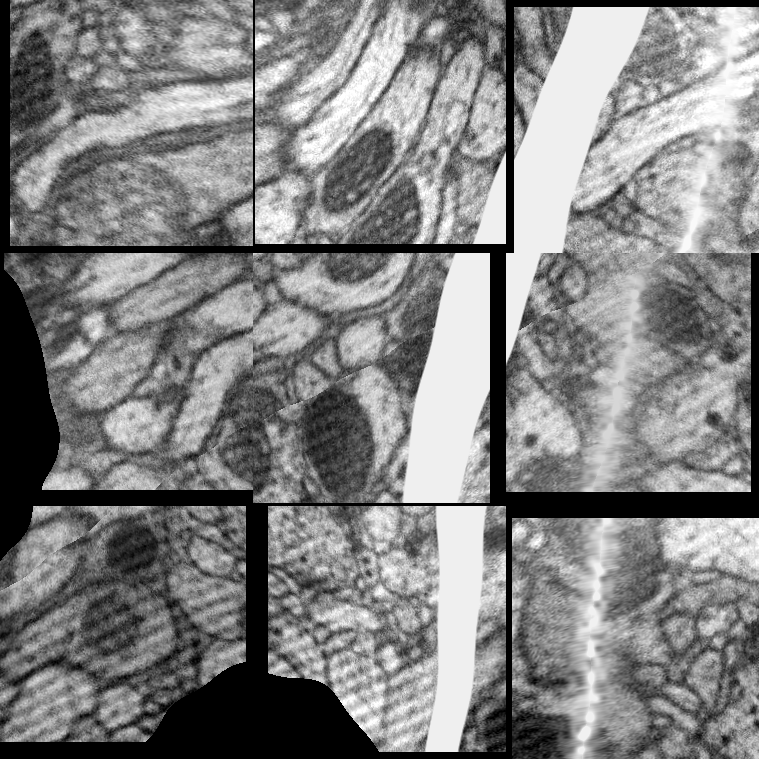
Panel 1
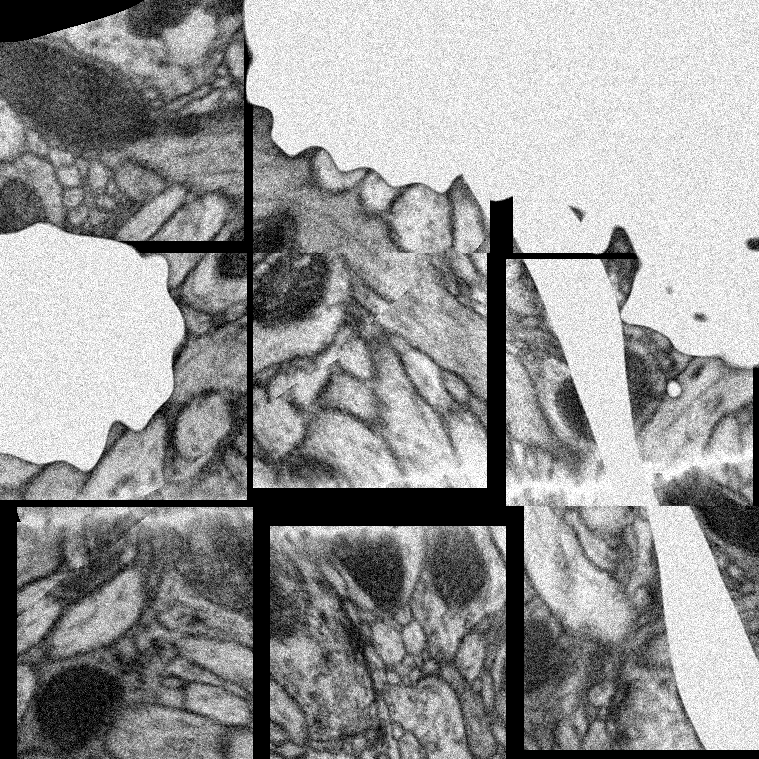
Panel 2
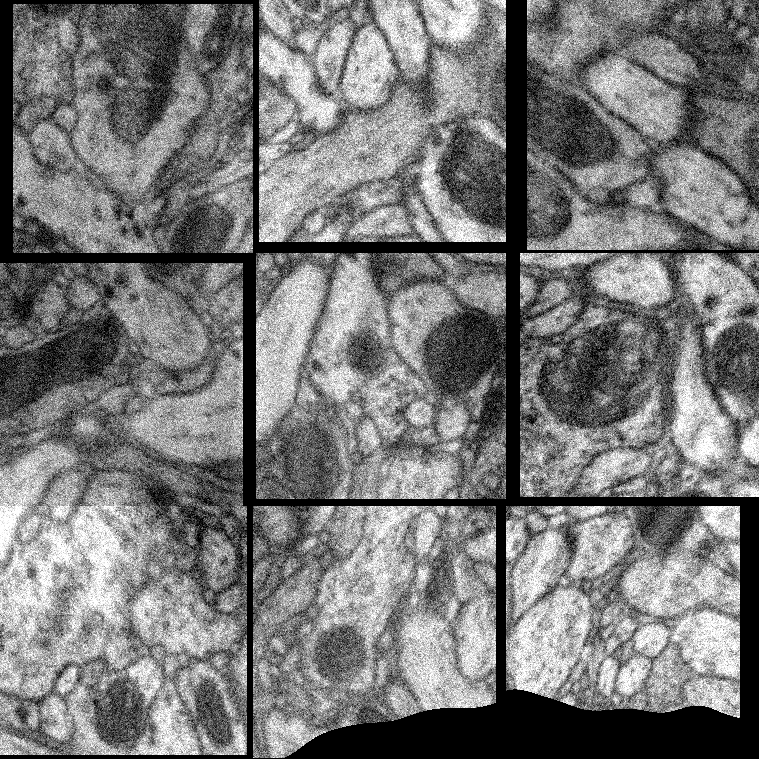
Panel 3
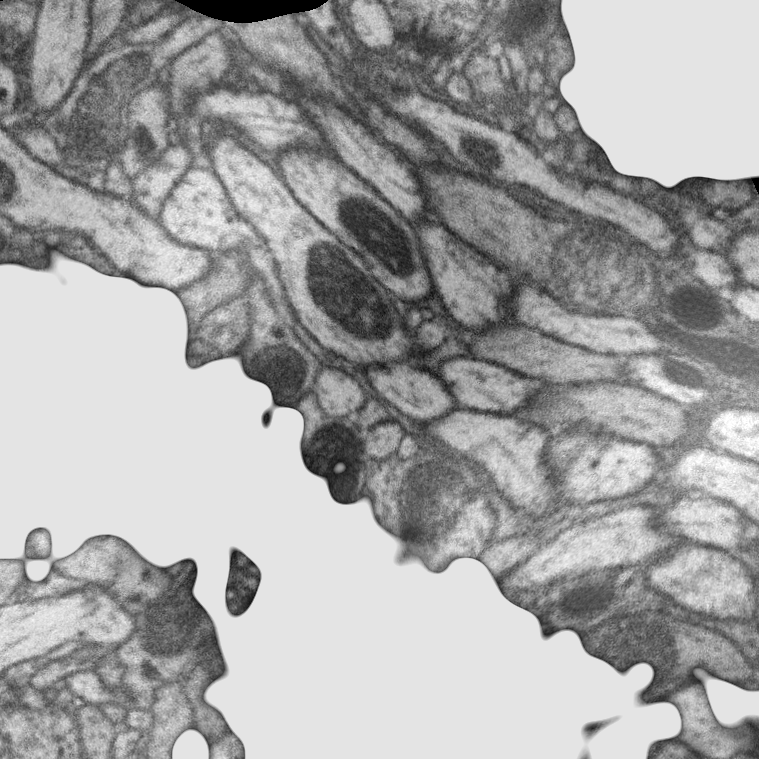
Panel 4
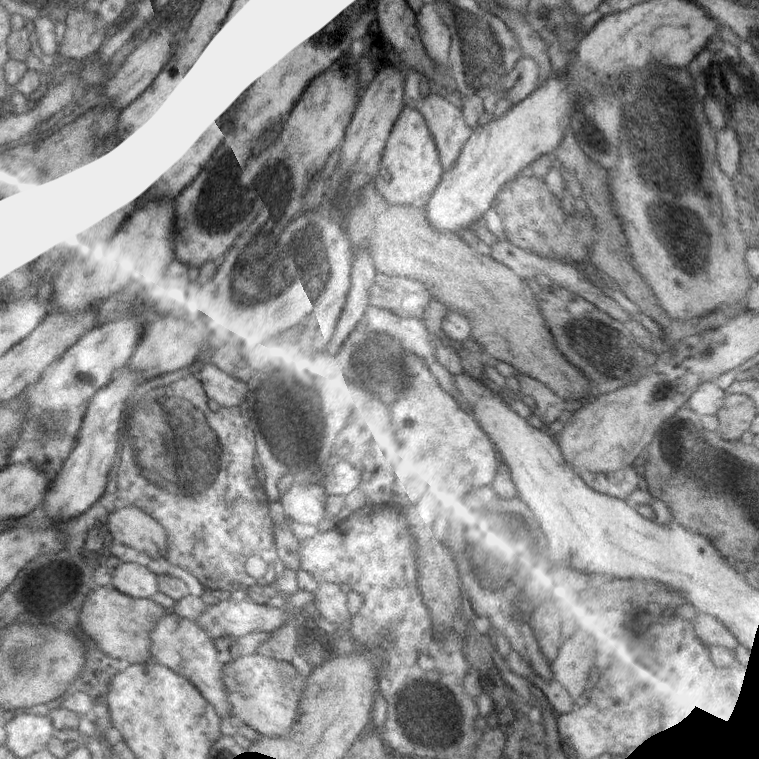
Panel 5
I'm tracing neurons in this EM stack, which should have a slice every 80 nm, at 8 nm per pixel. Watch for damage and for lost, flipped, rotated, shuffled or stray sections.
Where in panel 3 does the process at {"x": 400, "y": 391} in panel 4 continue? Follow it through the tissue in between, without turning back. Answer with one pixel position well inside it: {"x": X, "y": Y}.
{"x": 638, "y": 277}

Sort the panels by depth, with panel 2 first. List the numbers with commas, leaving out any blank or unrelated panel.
2, 3, 5, 1, 4

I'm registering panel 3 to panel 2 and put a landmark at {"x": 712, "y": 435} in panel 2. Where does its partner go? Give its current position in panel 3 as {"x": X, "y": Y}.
{"x": 98, "y": 293}

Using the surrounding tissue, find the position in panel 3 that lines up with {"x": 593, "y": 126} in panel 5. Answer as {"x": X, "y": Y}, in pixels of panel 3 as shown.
{"x": 204, "y": 49}

